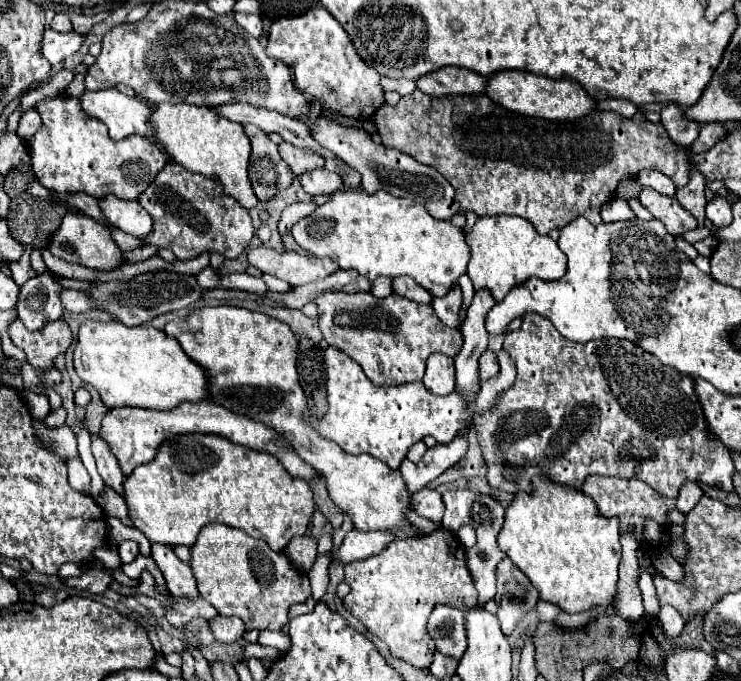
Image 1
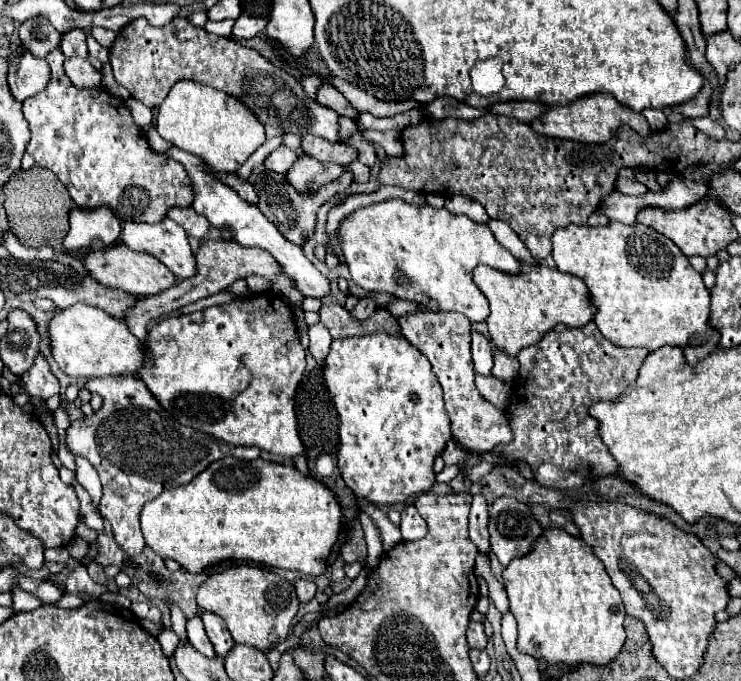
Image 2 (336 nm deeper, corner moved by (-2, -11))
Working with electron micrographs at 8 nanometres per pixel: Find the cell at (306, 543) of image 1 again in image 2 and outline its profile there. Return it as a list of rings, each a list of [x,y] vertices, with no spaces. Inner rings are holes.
[[[295,580],[295,592],[297,592],[297,598],[305,604],[309,602],[313,596],[315,596],[315,582],[309,582],[309,580]]]

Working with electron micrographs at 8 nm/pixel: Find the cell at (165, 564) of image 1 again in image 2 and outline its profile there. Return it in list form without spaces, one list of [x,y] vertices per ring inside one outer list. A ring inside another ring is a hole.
[[[205,612],[201,618],[203,618],[203,624],[205,624],[207,636],[209,636],[211,644],[215,646],[215,654],[221,656],[221,658],[225,658],[227,652],[235,646],[235,642],[231,640],[231,634],[227,630],[227,626],[223,624],[223,620],[219,616],[209,614],[209,612]]]

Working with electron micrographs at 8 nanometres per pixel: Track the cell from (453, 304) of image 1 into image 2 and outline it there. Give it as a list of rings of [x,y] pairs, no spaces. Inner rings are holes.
[[[473,332],[471,350],[473,350],[475,372],[483,374],[483,376],[491,376],[491,368],[493,368],[493,346],[491,346],[491,342],[485,336]]]

